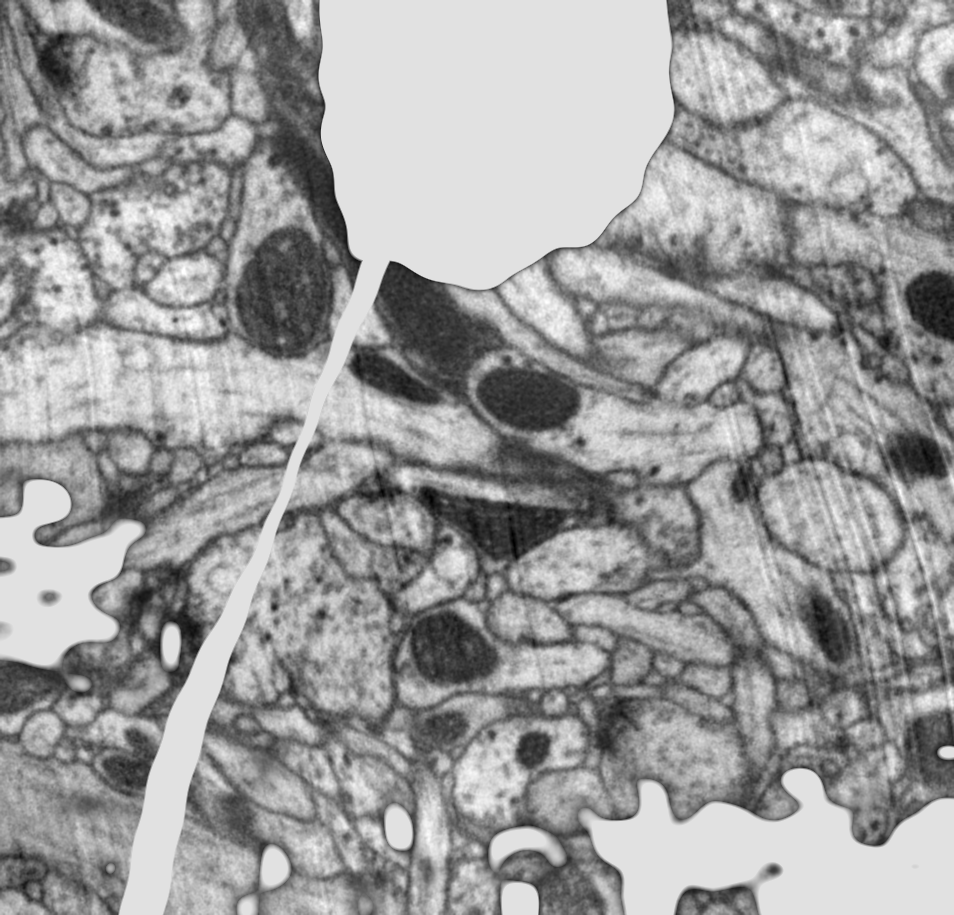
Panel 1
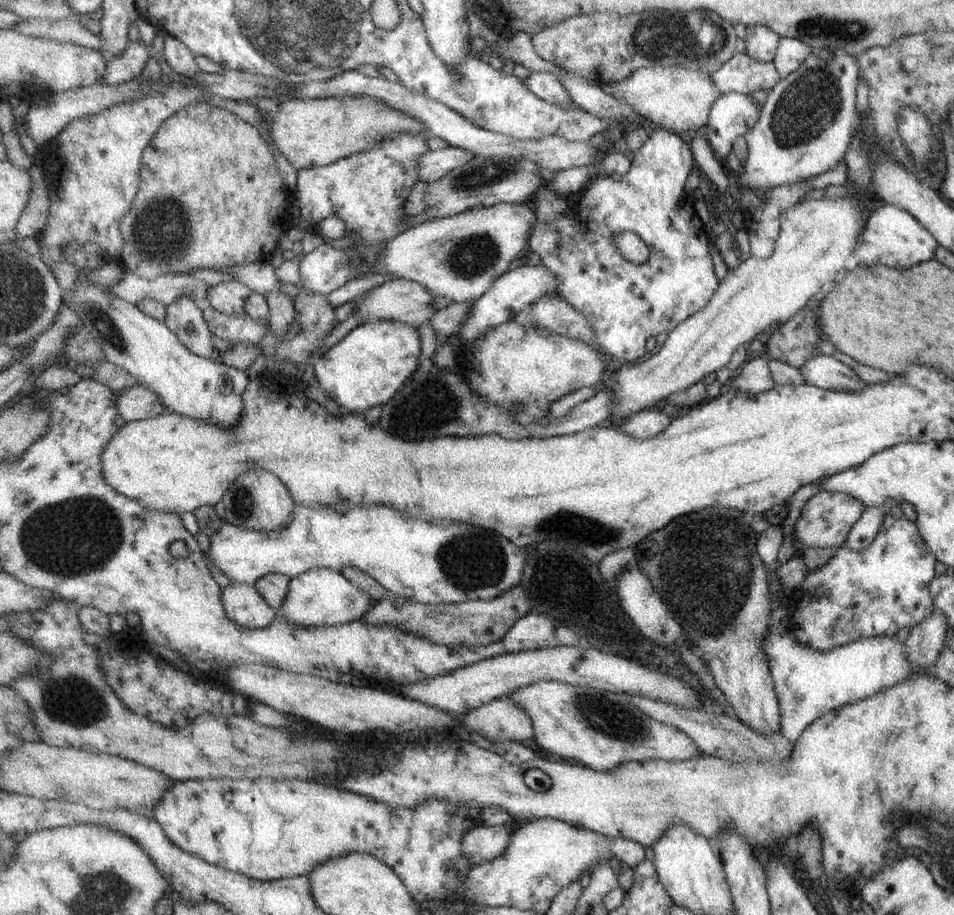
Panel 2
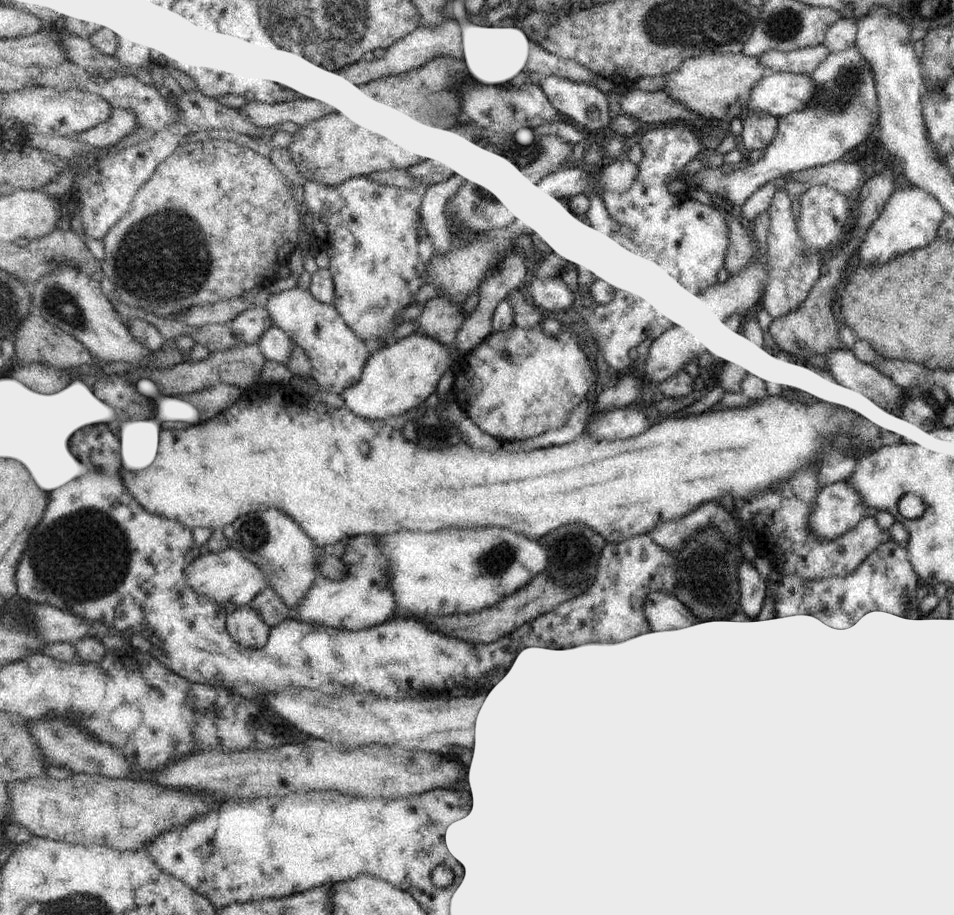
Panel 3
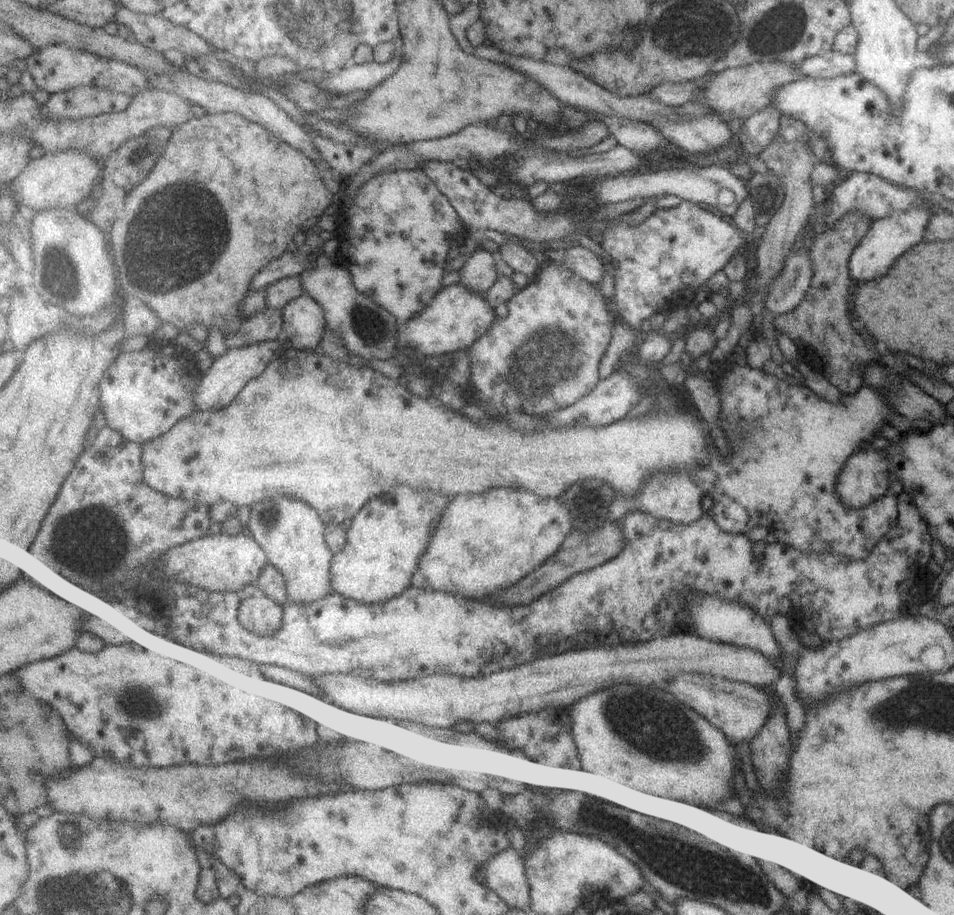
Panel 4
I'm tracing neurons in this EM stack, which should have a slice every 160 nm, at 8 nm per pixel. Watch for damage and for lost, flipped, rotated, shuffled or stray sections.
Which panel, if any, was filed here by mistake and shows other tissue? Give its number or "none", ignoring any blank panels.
none

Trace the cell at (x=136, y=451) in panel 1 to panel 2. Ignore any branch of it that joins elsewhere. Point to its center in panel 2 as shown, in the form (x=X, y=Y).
(x=828, y=373)

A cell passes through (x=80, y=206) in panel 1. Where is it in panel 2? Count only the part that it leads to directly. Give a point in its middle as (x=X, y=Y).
(x=947, y=595)

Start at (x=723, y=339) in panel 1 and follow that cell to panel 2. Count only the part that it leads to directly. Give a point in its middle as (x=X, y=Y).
(x=323, y=598)

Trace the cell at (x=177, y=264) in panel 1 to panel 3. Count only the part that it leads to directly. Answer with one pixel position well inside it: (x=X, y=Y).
(x=837, y=509)

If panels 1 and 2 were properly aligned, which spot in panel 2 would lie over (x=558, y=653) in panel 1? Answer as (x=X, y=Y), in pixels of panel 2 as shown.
(x=333, y=277)

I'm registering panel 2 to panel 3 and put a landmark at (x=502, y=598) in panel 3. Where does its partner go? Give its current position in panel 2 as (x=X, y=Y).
(x=495, y=598)

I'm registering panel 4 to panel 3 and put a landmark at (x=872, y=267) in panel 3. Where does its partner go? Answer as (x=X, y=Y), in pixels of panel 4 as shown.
(x=872, y=264)

